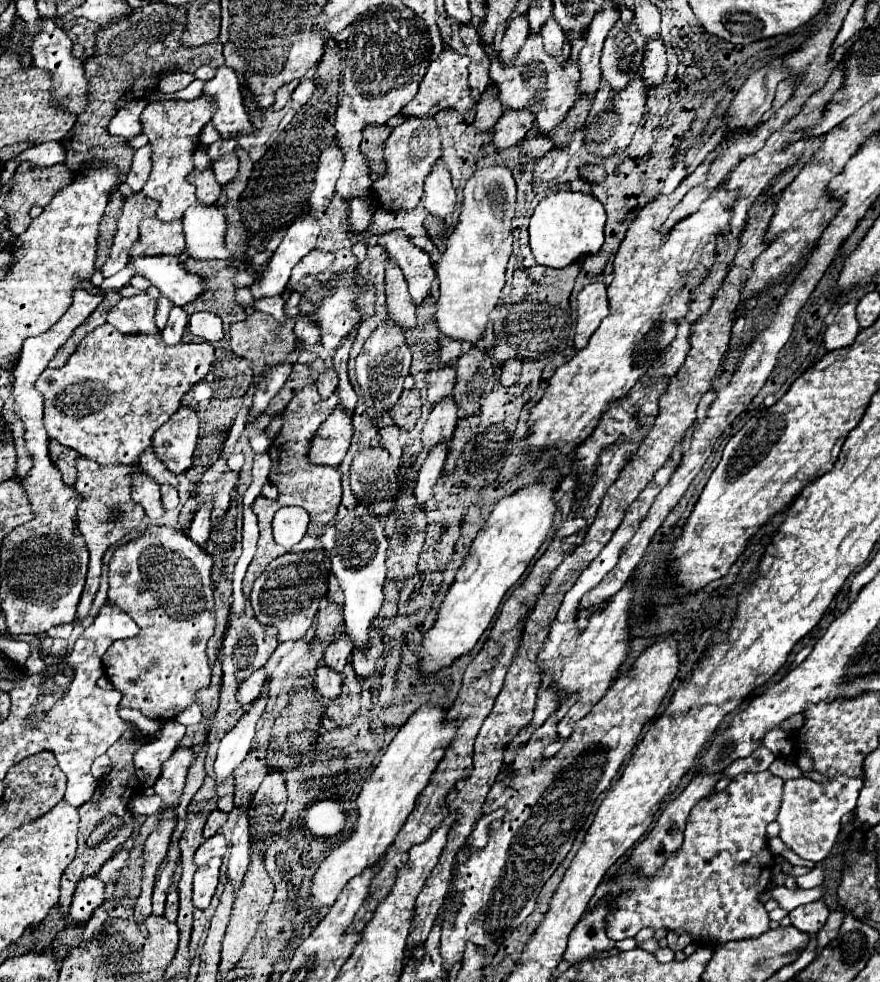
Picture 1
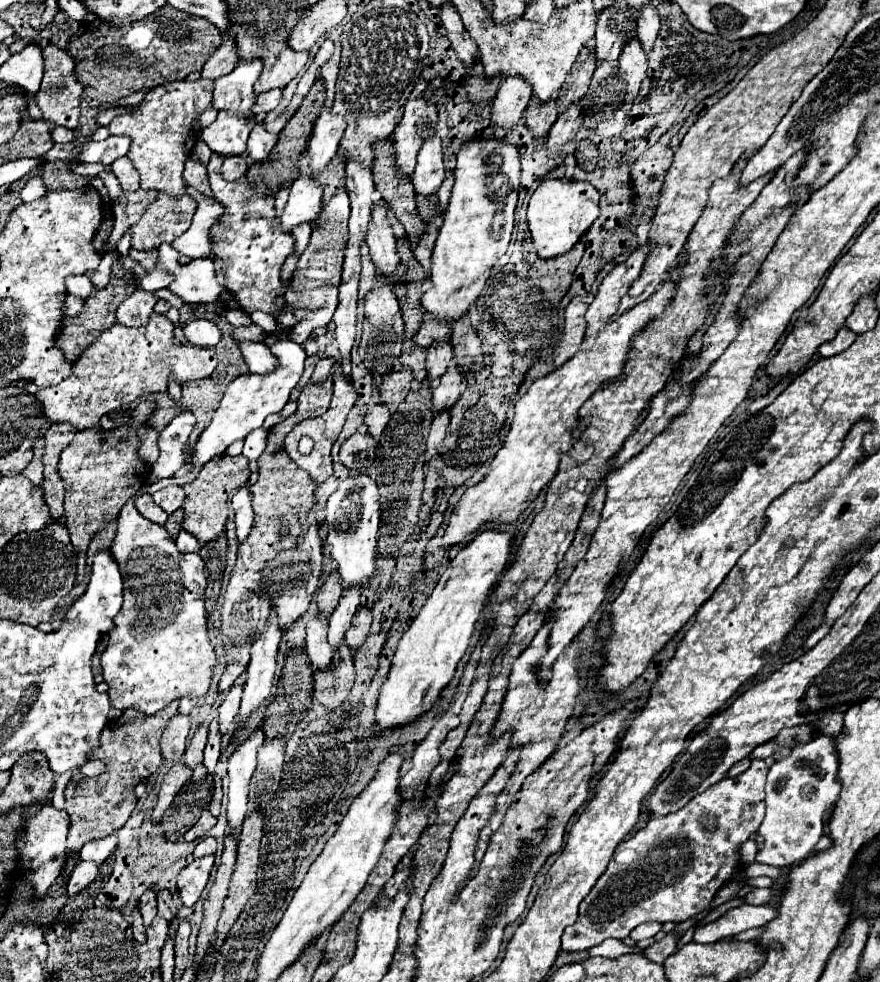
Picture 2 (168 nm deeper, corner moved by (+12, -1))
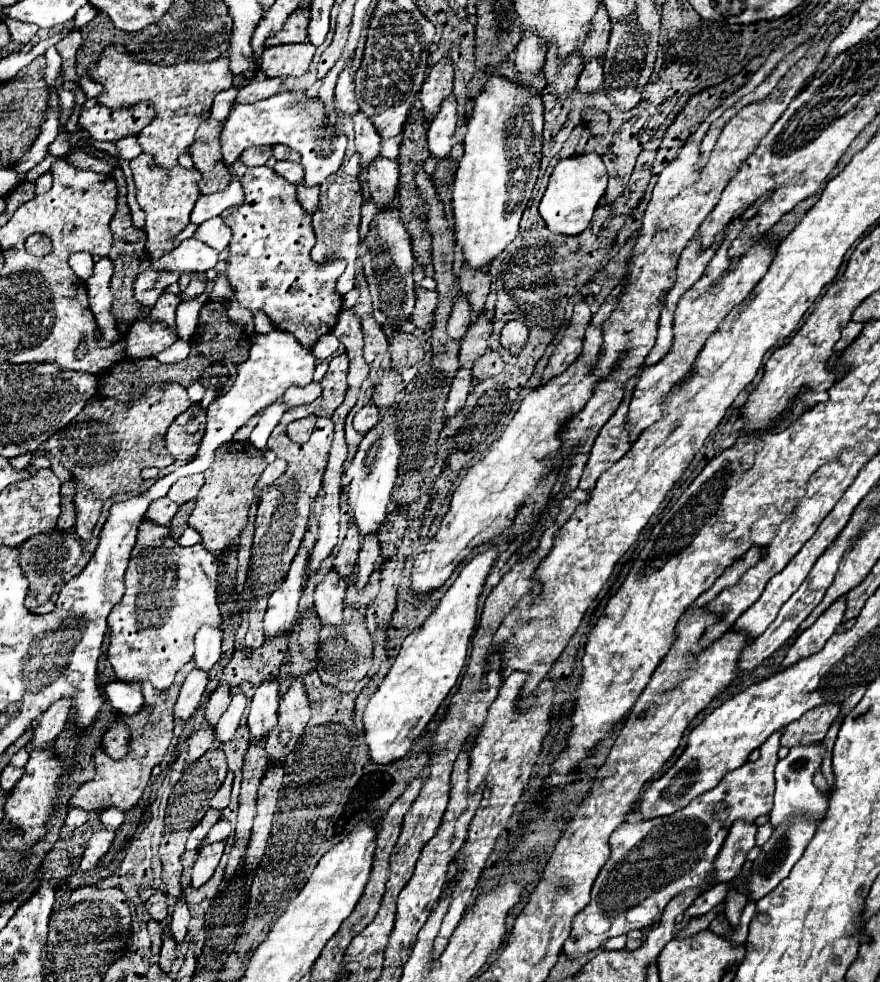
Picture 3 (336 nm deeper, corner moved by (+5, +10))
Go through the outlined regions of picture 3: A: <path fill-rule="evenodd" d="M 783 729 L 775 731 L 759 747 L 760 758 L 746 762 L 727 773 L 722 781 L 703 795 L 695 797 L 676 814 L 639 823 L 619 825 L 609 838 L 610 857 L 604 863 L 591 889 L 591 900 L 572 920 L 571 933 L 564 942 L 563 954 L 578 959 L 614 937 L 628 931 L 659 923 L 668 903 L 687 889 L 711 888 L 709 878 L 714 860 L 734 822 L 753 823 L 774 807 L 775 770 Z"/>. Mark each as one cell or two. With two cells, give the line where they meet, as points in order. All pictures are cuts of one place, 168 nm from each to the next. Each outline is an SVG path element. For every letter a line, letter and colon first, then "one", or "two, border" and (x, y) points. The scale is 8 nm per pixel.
A: one

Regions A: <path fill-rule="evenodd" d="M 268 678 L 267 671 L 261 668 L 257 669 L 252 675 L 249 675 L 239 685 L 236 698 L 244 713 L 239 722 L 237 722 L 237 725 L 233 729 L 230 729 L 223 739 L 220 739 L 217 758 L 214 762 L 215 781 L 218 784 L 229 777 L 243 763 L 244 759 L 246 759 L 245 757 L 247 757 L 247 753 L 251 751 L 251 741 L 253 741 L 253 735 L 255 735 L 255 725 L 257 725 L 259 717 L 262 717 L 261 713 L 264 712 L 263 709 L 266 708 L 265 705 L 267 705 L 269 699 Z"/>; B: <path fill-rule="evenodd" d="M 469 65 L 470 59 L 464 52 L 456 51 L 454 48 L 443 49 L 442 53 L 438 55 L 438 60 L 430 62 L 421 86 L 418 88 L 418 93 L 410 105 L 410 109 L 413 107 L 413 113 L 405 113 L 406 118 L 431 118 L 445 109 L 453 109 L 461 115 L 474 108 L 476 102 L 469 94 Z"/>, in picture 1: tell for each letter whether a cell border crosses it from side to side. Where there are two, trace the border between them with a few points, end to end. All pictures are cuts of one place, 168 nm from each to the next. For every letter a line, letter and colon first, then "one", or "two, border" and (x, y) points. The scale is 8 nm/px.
A: two, border (267, 682), (256, 696), (244, 710)
B: one

